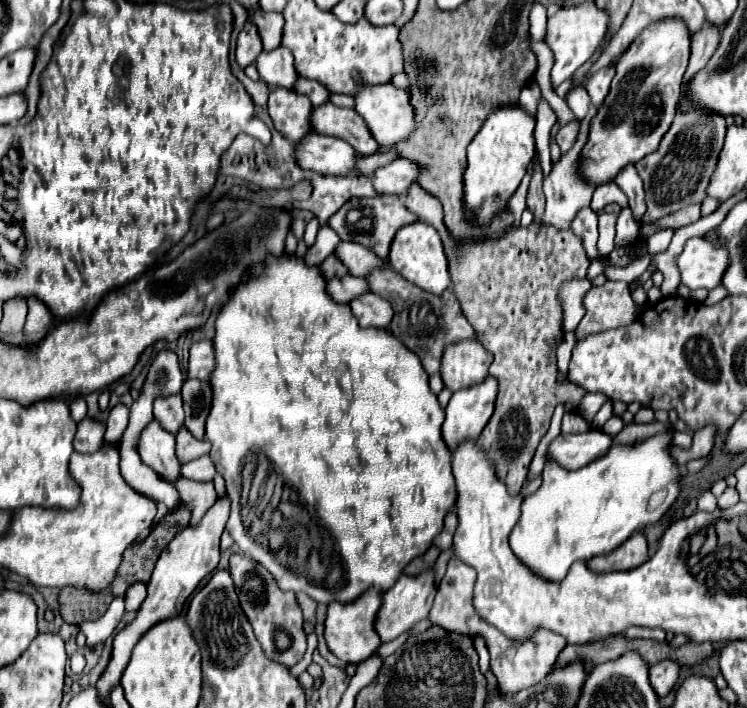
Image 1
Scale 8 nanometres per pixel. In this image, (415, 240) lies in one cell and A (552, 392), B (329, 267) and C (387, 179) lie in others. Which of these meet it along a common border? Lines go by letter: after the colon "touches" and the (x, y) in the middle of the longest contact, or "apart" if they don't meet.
A: touches (442, 246)
B: apart
C: apart

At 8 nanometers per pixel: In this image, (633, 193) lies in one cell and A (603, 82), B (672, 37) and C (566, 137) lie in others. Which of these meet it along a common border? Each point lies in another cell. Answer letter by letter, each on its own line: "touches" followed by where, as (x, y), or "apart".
A: apart
B: touches (622, 170)
C: apart

